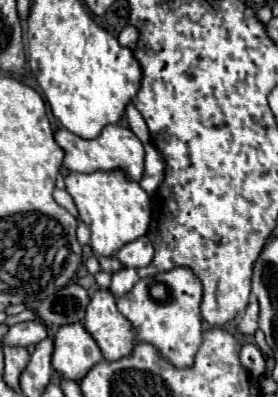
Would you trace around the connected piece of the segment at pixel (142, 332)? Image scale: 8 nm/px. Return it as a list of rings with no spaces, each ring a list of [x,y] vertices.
[[[175,267],[165,273],[139,279],[133,289],[117,301],[119,311],[135,325],[137,341],[155,345],[175,367],[191,367],[201,345],[201,283],[189,267]]]

